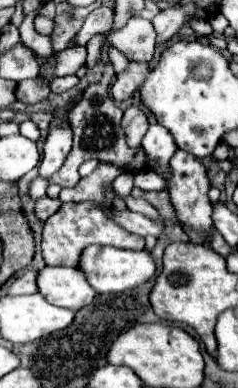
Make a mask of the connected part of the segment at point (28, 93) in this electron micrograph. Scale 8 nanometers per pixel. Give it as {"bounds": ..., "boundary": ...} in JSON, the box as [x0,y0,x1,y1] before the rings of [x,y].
{"bounds":[16,79,48,105],"boundary":[[[32,79],[32,81],[22,81],[18,83],[18,89],[16,89],[16,99],[24,105],[34,105],[34,103],[40,103],[48,97],[48,85],[42,85],[40,79]]]}

